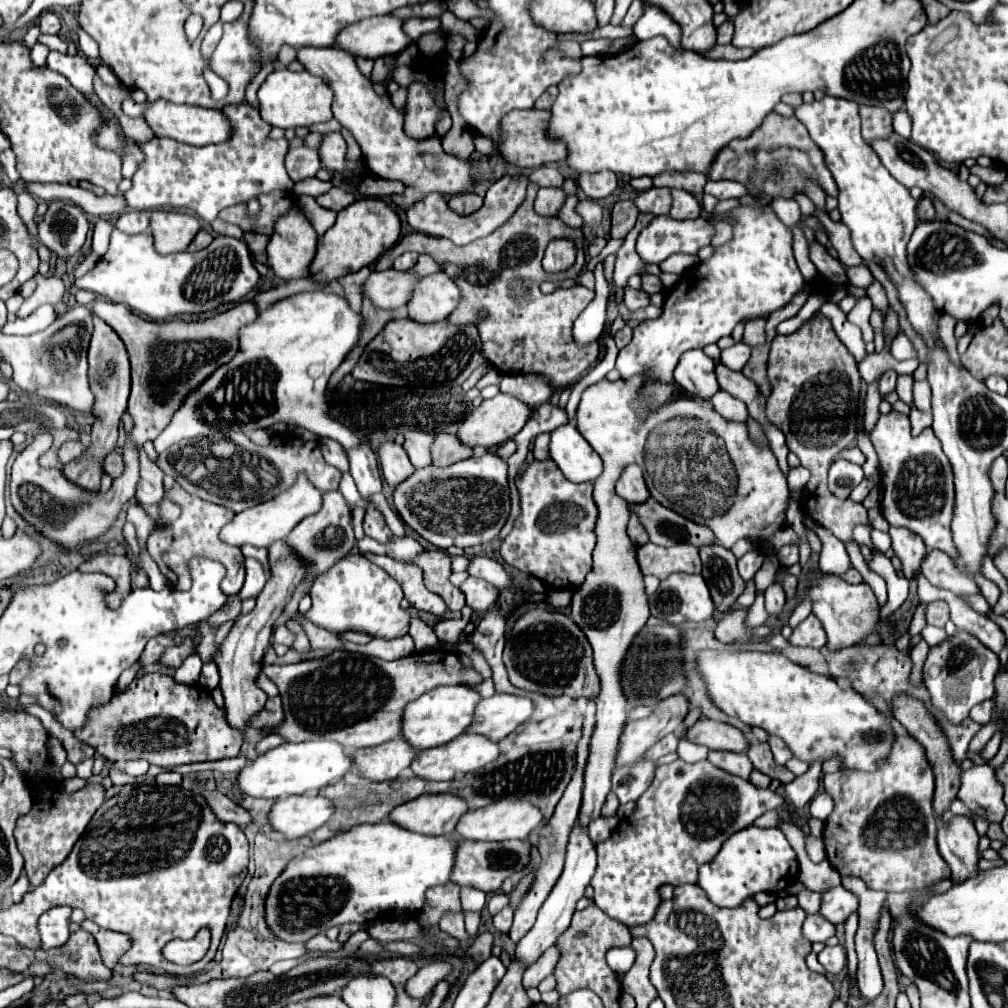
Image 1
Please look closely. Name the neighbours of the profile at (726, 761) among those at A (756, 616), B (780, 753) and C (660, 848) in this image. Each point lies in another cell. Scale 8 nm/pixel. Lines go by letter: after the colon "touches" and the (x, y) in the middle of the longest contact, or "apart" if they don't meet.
A: apart
B: apart
C: touches (726, 770)

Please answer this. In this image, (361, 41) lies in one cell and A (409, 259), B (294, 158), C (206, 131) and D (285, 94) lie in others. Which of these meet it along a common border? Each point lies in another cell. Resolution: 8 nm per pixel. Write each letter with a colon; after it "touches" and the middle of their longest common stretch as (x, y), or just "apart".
A: apart
B: apart
C: apart
D: apart

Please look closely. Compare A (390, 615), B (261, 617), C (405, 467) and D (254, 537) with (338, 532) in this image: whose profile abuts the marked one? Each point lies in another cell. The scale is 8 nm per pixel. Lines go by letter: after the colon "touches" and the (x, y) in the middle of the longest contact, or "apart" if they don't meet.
A: touches (331, 566)
B: touches (297, 558)
C: apart
D: touches (307, 516)

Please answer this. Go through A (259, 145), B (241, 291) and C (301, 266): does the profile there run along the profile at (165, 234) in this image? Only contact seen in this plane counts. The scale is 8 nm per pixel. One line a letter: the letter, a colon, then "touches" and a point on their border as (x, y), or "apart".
A: touches (180, 210)
B: touches (160, 252)
C: apart

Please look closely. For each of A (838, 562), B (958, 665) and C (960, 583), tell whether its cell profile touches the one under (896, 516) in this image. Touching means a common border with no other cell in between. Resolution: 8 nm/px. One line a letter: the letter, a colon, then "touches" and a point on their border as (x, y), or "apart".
A: apart
B: apart
C: touches (942, 551)

